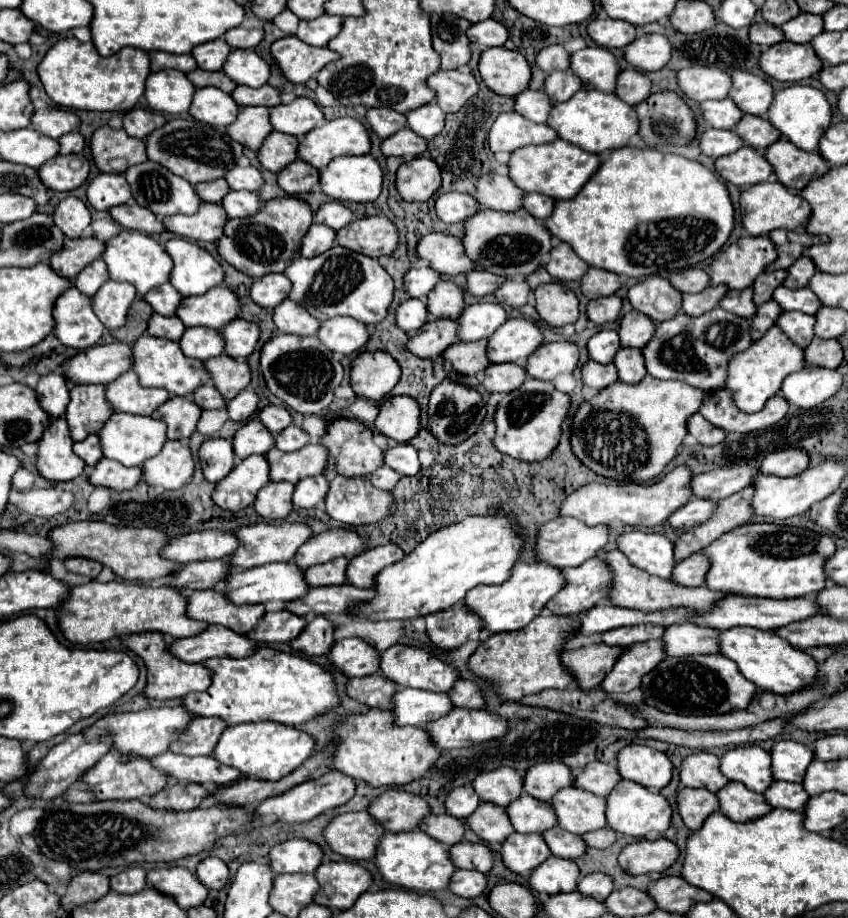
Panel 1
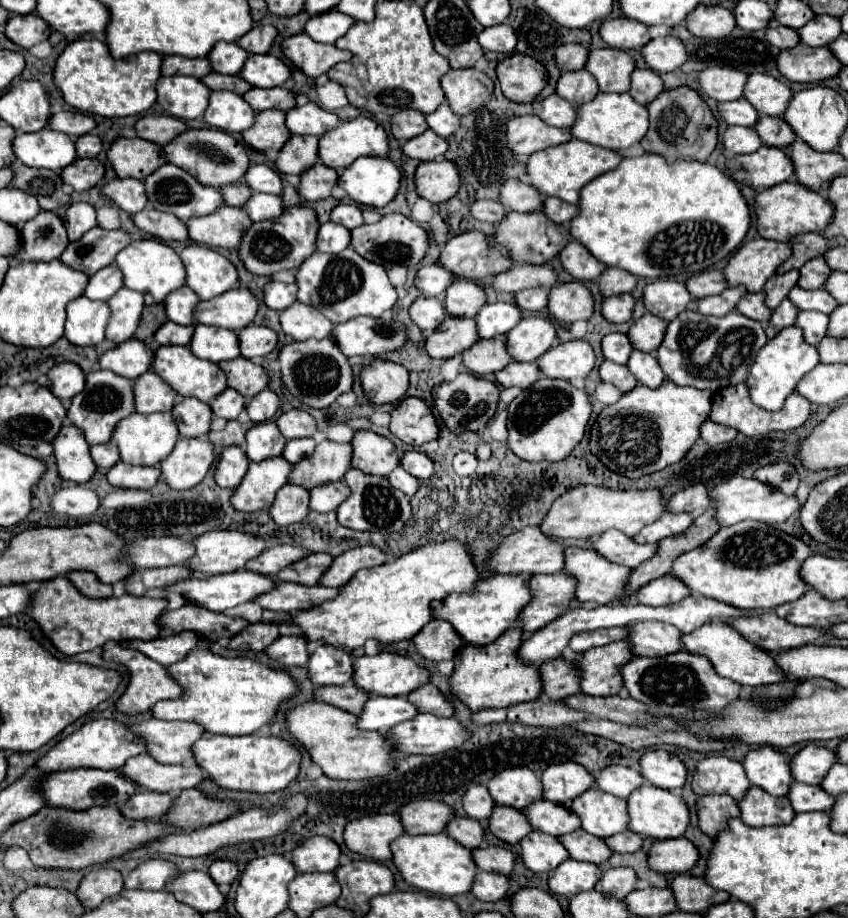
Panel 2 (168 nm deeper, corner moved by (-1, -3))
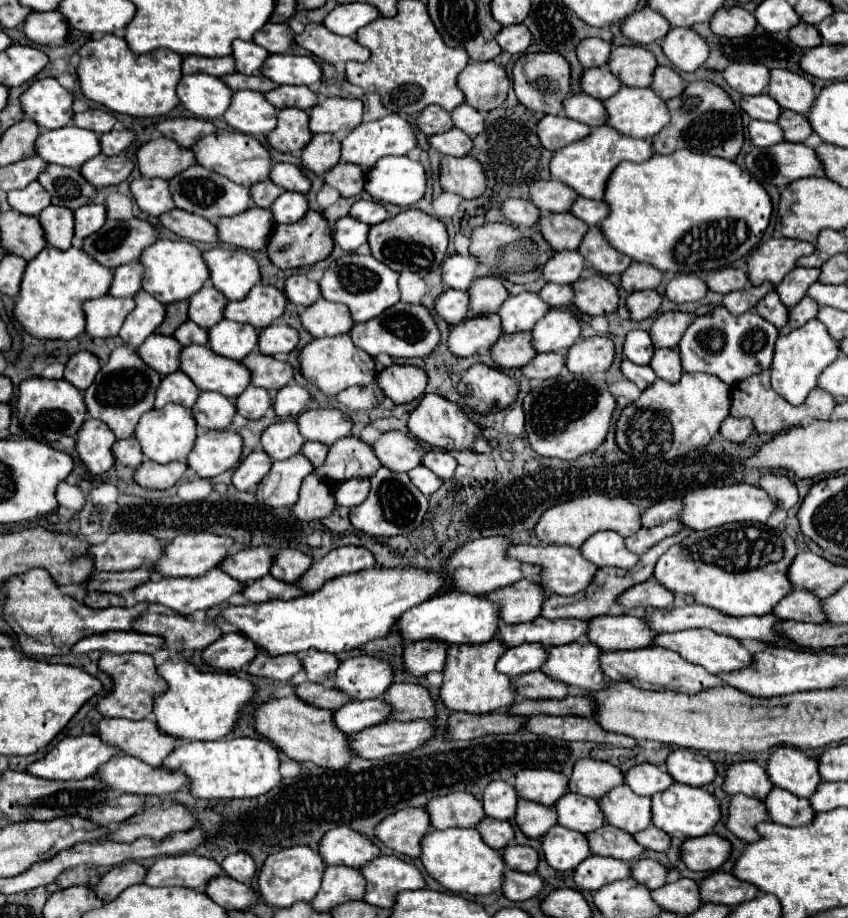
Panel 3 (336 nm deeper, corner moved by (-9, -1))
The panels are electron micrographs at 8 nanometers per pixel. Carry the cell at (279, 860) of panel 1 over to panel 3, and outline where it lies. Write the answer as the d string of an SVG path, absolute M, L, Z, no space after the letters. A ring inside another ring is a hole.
M335 827L325 833L319 853L327 865L363 867L369 859L379 857L379 847L363 833L351 831L349 827Z

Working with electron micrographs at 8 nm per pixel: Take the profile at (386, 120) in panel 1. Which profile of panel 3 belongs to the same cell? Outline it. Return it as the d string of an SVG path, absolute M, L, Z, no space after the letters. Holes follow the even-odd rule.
M429 105L421 111L421 115L417 119L417 127L427 135L445 133L445 131L453 129L451 113L443 111L443 107L439 107L439 105Z

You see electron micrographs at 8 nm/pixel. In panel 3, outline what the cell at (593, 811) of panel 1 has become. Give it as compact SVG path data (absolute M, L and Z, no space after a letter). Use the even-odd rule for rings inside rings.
M627 785L611 789L599 803L609 825L625 829L631 835L651 825L651 797L635 795Z

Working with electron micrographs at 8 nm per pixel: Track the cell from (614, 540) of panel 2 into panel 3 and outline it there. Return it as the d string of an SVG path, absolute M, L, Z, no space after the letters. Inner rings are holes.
M599 531L581 545L583 557L597 567L619 567L631 569L637 563L637 555L625 549L623 537L615 531Z

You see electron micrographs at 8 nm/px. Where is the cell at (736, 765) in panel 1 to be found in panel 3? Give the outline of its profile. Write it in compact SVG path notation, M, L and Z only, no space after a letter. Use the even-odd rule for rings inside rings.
M779 747L767 761L767 775L775 787L799 797L811 797L821 783L819 761L793 747Z

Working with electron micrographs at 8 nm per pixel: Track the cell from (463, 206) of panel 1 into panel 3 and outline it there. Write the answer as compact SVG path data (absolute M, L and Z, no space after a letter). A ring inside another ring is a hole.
M507 199L503 203L503 215L517 227L533 227L541 219L541 211L531 201L523 199Z

